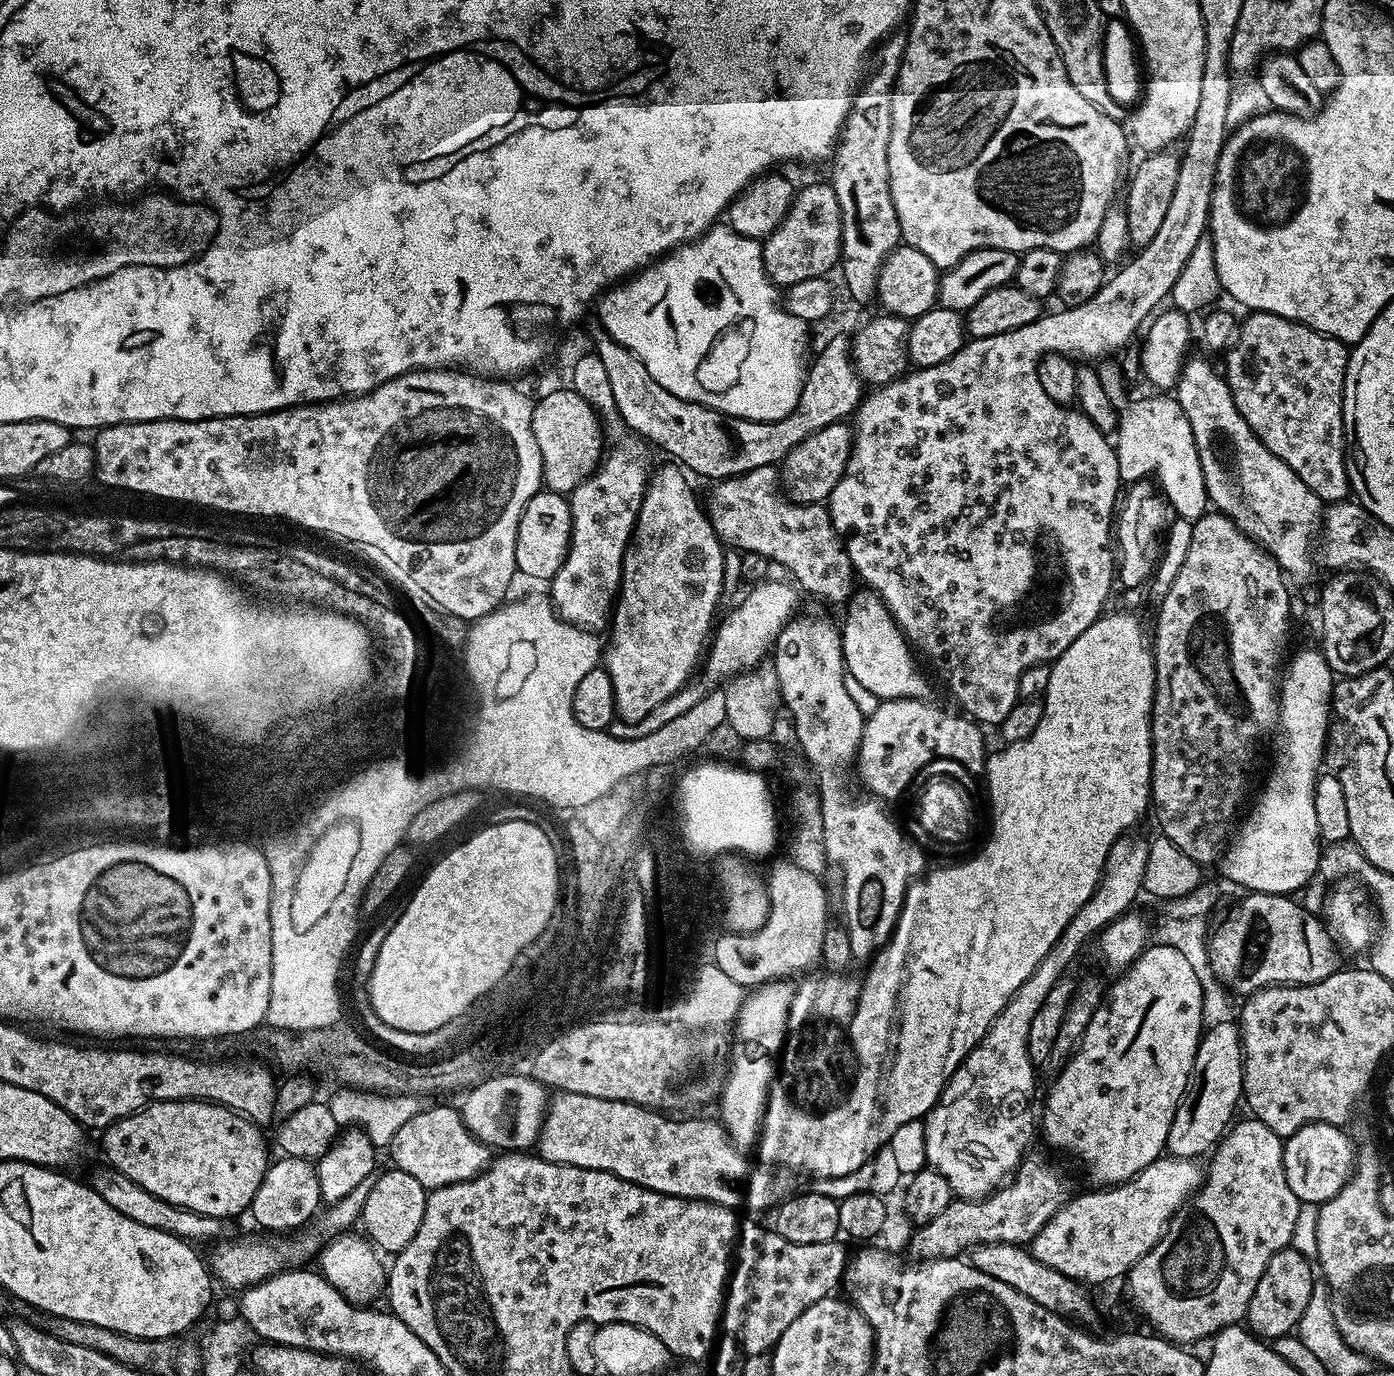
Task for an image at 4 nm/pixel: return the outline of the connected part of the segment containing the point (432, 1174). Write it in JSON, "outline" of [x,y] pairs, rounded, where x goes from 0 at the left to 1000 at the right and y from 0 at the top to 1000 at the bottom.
{"outline":[[[319,802],[314,803],[313,805],[305,805],[297,813],[294,813],[283,824],[280,837],[282,843],[280,845],[291,853],[300,856],[300,859],[303,859],[306,865],[340,856],[352,845],[350,832],[341,828],[340,824],[337,824],[326,805],[321,805]]]}

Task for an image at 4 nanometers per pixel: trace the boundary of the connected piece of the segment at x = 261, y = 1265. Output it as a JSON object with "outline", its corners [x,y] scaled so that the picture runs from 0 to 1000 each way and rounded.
{"outline":[[[270,848],[259,858],[259,861],[248,868],[245,874],[236,876],[228,886],[212,895],[210,897],[187,897],[189,898],[172,898],[170,901],[159,900],[153,903],[151,924],[156,931],[158,930],[164,936],[181,936],[189,930],[194,930],[201,924],[220,919],[220,916],[226,915],[235,901],[240,898],[249,896],[255,889],[258,889],[263,868],[268,865],[268,861],[273,855],[274,850]]]}

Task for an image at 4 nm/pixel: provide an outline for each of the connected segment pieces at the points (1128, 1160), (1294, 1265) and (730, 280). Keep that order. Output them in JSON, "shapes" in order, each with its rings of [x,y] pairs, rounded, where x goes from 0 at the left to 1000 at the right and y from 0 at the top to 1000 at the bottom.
{"shapes":[[[[834,685],[829,686],[821,689],[820,693],[812,701],[801,709],[803,710],[798,715],[797,713],[785,740],[782,740],[782,746],[779,746],[779,751],[772,762],[771,766],[760,779],[757,780],[755,785],[758,786],[755,786],[755,791],[752,794],[752,800],[749,802],[750,830],[760,837],[767,837],[778,848],[778,852],[780,854],[781,859],[783,860],[781,861],[783,862],[806,860],[808,858],[815,855],[819,850],[822,850],[822,847],[825,847],[829,843],[833,842],[836,839],[839,824],[839,815],[842,815],[842,810],[845,807],[846,799],[849,797],[849,793],[852,791],[852,785],[855,783],[855,775],[861,759],[861,754],[865,747],[863,743],[863,719],[859,709],[857,708],[856,703],[854,702],[852,697],[850,697],[850,694],[846,690],[842,690],[841,688],[838,688]]],[[[925,906],[917,908],[917,911],[914,911],[914,914],[908,917],[908,923],[905,923],[905,929],[902,929],[902,935],[900,938],[900,943],[897,943],[894,957],[897,967],[902,972],[912,975],[918,971],[925,970],[932,963],[937,952],[937,946],[940,946],[943,932],[943,919],[939,916],[930,906]]],[[[516,161],[508,166],[505,171],[501,172],[499,174],[493,177],[489,177],[487,180],[483,180],[478,186],[474,186],[473,189],[461,194],[458,198],[450,201],[447,205],[443,206],[441,208],[437,209],[435,211],[430,216],[429,224],[430,221],[430,230],[429,230],[430,235],[433,236],[433,239],[439,243],[440,247],[443,248],[449,254],[452,254],[461,263],[461,266],[463,266],[463,269],[466,269],[466,275],[469,275],[469,278],[472,278],[472,281],[475,281],[475,283],[481,283],[481,286],[484,286],[490,291],[494,291],[499,294],[503,294],[507,297],[511,297],[516,299],[519,299],[522,302],[529,302],[529,304],[535,304],[536,305],[560,305],[564,304],[571,297],[571,293],[574,291],[574,286],[577,284],[577,275],[578,273],[578,264],[577,261],[580,259],[580,238],[581,238],[580,233],[567,230],[561,220],[561,212],[557,207],[554,206],[554,203],[549,199],[548,195],[548,181],[544,174],[539,174],[538,172],[531,172],[527,166],[524,166],[522,162]]]]}

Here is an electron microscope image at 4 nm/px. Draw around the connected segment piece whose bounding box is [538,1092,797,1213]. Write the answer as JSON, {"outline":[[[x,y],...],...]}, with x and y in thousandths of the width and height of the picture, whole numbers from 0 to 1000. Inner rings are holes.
{"outline":[[[399,794],[394,799],[393,807],[390,810],[390,818],[387,820],[386,829],[386,839],[390,843],[398,846],[408,846],[437,852],[461,863],[486,871],[506,872],[510,875],[517,875],[529,879],[533,879],[532,876],[534,875],[537,878],[537,882],[548,881],[550,878],[556,879],[572,866],[572,855],[567,851],[557,850],[554,847],[542,849],[534,841],[536,839],[525,831],[516,813],[491,813],[494,813],[483,813],[473,807],[462,805],[460,802],[453,802],[451,799],[423,798],[423,795]]]}

